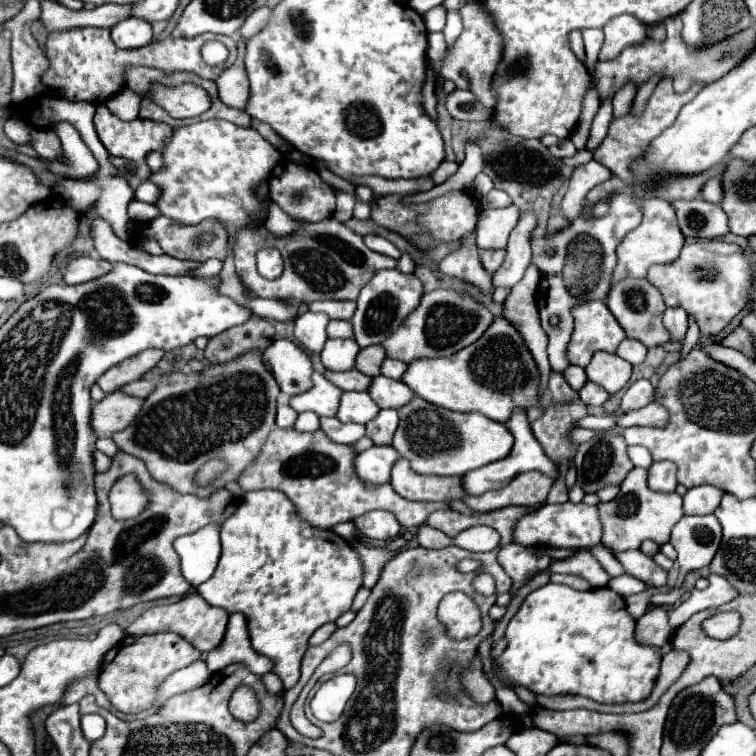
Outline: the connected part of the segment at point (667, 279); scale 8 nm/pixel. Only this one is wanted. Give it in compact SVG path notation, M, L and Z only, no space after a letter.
M697 241L687 243L677 261L653 265L647 273L647 281L663 293L667 307L673 303L673 307L685 309L689 317L695 317L703 335L715 335L747 305L753 273L749 259L739 245L725 241Z

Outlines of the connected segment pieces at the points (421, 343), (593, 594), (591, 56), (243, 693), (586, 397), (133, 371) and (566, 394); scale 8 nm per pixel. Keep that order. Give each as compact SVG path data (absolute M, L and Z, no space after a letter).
M437 289L423 295L419 307L387 341L383 341L383 347L387 349L389 357L405 363L411 363L415 359L449 357L459 349L475 343L483 335L483 331L491 325L491 321L493 315L487 311L485 305L453 289Z
M547 583L531 591L509 621L507 649L493 669L503 683L519 683L541 695L579 693L597 703L637 703L653 691L661 649L637 643L633 629L635 619L627 612L624 598L609 587L575 591Z
M583 29L583 41L585 41L585 51L587 51L585 65L589 71L593 71L599 49L603 45L603 29Z
M243 685L243 687L235 689L235 693L233 693L233 717L243 721L243 723L251 723L259 717L259 699L251 687Z
M587 381L585 387L579 391L579 397L581 397L581 401L585 401L587 405L603 405L603 403L609 399L609 393L607 393L601 385Z
M145 349L121 363L117 363L115 367L107 369L99 379L97 385L105 391L105 393L113 393L117 389L121 389L123 385L127 385L129 381L137 381L141 379L147 371L151 371L163 357L161 349Z
M551 371L551 377L549 377L549 385L547 385L547 387L549 387L551 397L553 397L555 401L565 403L565 401L577 399L577 391L573 391L573 389L569 387L569 383L567 383L565 377L563 377L563 373Z

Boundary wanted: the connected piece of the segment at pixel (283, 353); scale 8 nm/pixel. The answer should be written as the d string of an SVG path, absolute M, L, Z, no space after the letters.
M277 339L269 349L263 351L263 363L273 373L279 389L293 397L295 393L305 393L313 385L313 365L307 353L289 339Z

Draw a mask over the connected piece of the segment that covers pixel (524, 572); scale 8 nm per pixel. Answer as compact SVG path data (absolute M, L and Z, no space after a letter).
M517 543L505 545L499 551L499 563L505 569L505 573L513 579L511 587L511 597L539 571L551 565L551 559L547 555L541 555L535 547L523 547Z

